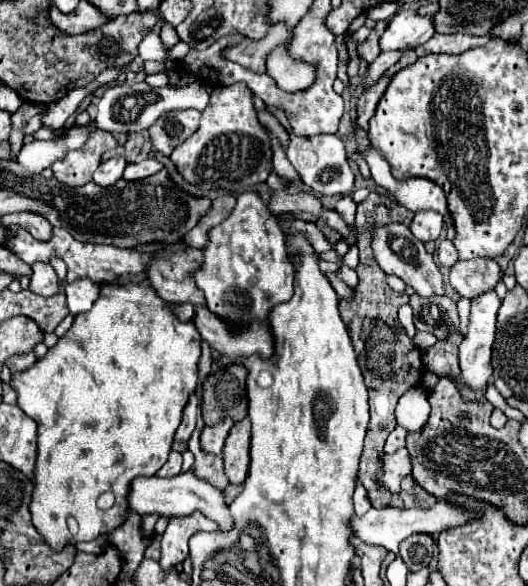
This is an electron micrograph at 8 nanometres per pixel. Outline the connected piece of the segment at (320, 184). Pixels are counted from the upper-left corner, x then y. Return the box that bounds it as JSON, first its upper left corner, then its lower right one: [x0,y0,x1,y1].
[286,134,354,196]

